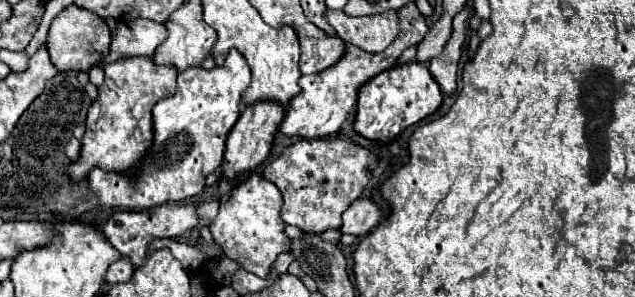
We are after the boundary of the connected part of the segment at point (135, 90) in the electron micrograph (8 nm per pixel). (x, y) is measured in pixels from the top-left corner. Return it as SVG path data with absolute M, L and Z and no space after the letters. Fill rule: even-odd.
M153 56L121 58L105 64L103 72L105 82L99 86L99 96L87 112L87 130L83 136L81 158L69 168L69 174L73 174L75 180L85 178L93 166L117 172L135 166L153 140L151 108L157 100L175 94L177 68L155 64Z

